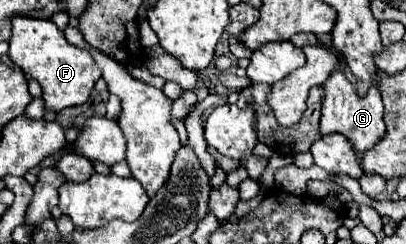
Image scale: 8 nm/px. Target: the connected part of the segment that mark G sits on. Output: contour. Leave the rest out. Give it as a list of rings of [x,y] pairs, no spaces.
[[[335,72],[325,84],[325,98],[323,98],[323,112],[321,112],[321,128],[319,132],[323,136],[331,132],[343,134],[357,152],[359,160],[361,156],[371,150],[383,136],[385,136],[385,122],[383,122],[383,102],[381,94],[377,90],[369,90],[365,98],[361,98],[355,92],[355,86],[343,76],[343,72]]]

